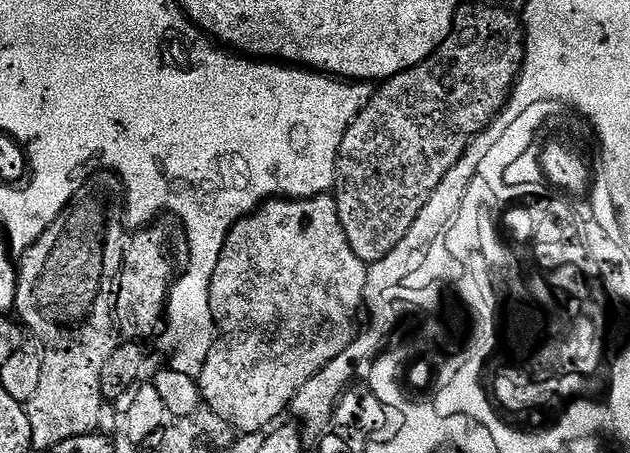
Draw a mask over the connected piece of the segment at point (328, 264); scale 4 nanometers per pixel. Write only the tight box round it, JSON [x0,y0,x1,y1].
[200,194,368,433]

